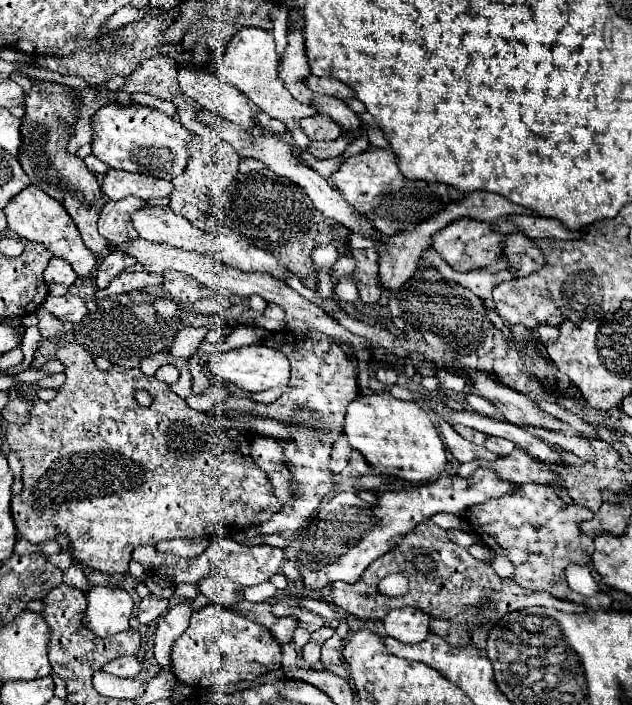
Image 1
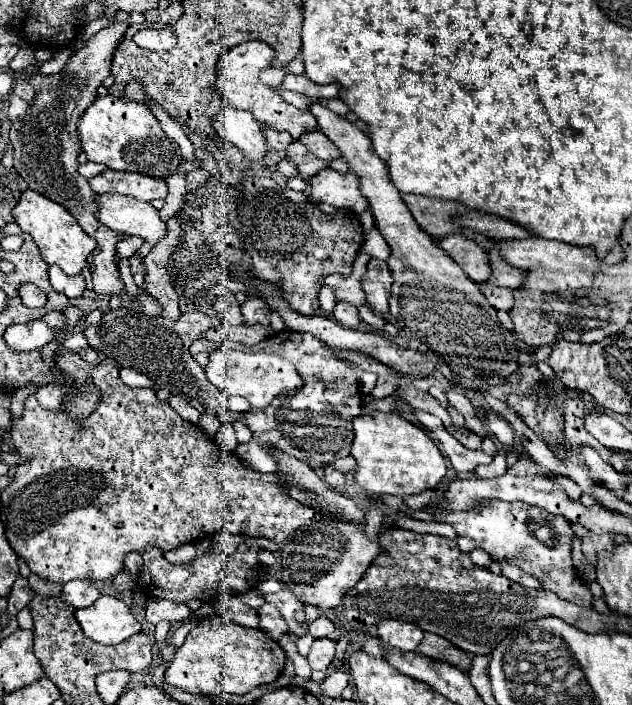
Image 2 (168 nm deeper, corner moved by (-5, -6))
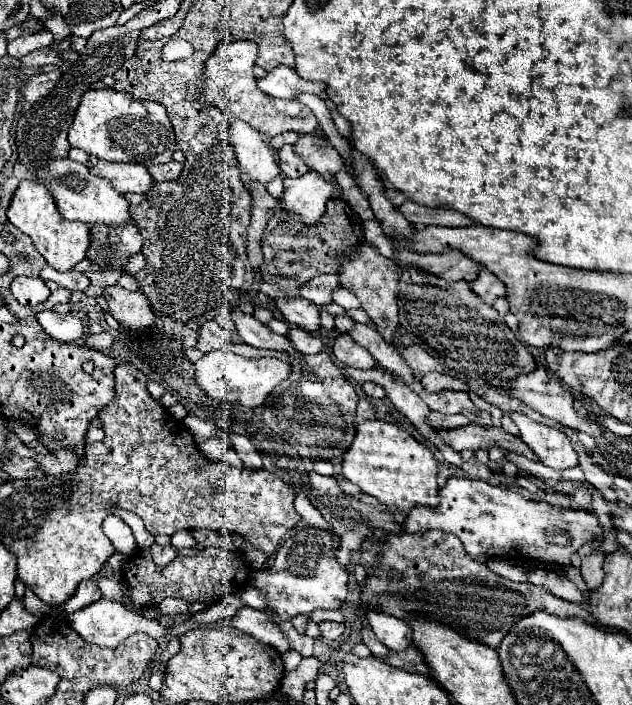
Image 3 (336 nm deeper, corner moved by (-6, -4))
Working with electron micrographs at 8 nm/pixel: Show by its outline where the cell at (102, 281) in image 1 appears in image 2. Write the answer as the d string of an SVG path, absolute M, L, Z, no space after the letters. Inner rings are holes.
M128 236L128 238L122 238L122 240L118 242L116 252L118 252L118 256L122 256L122 258L130 258L132 254L138 252L140 246L142 246L142 240L140 240L138 236Z

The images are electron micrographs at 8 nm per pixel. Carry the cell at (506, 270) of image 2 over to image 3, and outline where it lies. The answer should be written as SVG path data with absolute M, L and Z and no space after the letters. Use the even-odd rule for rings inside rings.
M485 266L479 268L479 278L471 282L471 288L477 296L481 296L487 304L493 304L495 298L505 296L505 284L493 274L489 272Z

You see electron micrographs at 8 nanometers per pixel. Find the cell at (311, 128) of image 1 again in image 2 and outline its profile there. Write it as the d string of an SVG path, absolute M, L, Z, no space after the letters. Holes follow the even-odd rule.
M314 130L314 132L306 132L304 136L300 136L300 142L320 160L324 162L330 162L330 160L336 160L340 156L340 152L336 150L336 146L320 132L320 130Z

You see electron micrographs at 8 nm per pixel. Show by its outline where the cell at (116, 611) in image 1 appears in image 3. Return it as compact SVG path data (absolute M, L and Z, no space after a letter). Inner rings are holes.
M105 598L93 602L93 604L89 604L89 606L81 608L81 610L77 610L77 612L73 612L73 614L69 614L67 620L71 622L73 630L75 630L81 638L85 638L89 644L109 646L109 648L115 648L117 644L121 644L125 638L129 638L129 634L145 632L145 634L149 634L151 638L159 638L159 636L163 636L163 634L167 632L167 628L161 626L161 624L157 624L155 620L149 620L149 618L145 618L145 616L141 616L141 614L135 614L133 610L125 608L123 604L111 602L111 600L105 600Z

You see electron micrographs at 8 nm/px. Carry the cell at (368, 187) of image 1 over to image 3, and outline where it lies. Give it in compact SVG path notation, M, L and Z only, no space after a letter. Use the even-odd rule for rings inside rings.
M307 172L301 178L285 178L283 184L285 192L281 196L281 206L289 214L301 216L305 224L315 224L325 212L327 200L341 192L341 186L335 180L325 182L317 172Z

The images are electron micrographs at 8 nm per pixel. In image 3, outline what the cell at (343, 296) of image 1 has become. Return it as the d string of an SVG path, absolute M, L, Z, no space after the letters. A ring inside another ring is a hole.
M343 312L343 314L337 314L337 316L335 316L335 328L337 328L339 332L345 332L345 334L347 334L347 332L351 332L353 326L355 326L355 320L353 320L349 314Z

